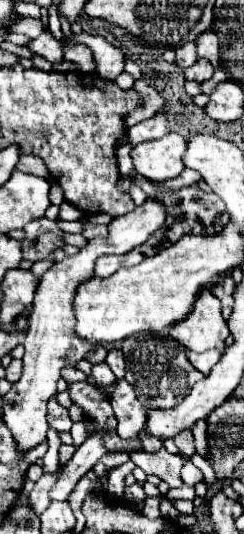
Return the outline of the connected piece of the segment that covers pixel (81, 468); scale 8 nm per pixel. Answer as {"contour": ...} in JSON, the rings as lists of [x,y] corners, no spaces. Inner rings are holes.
{"contour":[[[93,432],[85,444],[77,448],[73,458],[61,468],[61,476],[55,482],[55,486],[49,492],[51,500],[67,500],[75,484],[101,460],[101,456],[107,454],[107,448],[103,446],[101,432]]]}

